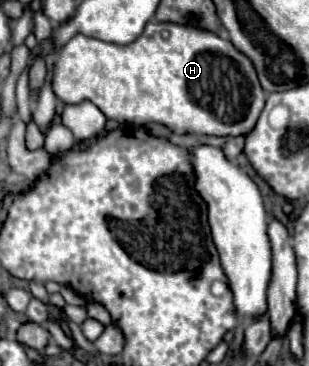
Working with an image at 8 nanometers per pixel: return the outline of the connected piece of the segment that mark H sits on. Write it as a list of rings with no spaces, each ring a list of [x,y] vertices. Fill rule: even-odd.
[[[146,24],[144,32],[130,44],[114,44],[114,42],[104,42],[104,40],[98,40],[98,38],[90,38],[90,36],[84,36],[84,34],[76,34],[74,38],[70,38],[58,52],[58,62],[54,62],[54,68],[52,68],[52,92],[56,94],[56,98],[60,102],[64,102],[66,106],[70,104],[80,104],[84,100],[90,100],[94,102],[106,118],[114,118],[122,124],[134,124],[134,126],[142,126],[146,122],[160,122],[160,124],[166,124],[172,132],[176,134],[186,134],[186,132],[200,132],[200,134],[210,134],[210,136],[238,136],[238,134],[248,134],[262,108],[264,108],[264,90],[260,88],[260,82],[256,78],[256,70],[252,66],[252,62],[240,54],[232,42],[228,40],[222,40],[220,36],[212,34],[212,32],[206,32],[206,30],[198,30],[198,28],[192,28],[192,26],[180,26],[180,24]],[[168,30],[168,40],[162,38],[162,32]]]

